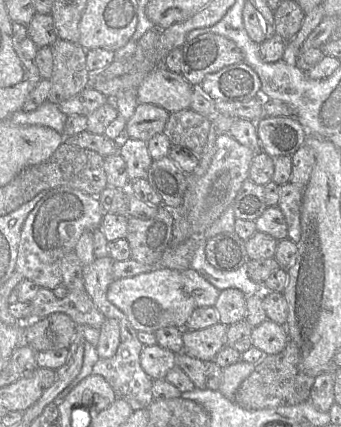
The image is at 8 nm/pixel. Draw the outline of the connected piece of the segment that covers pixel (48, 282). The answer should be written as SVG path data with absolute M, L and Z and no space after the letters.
M58 187L47 192L44 198L30 212L23 225L18 245L16 271L23 279L36 283L40 288L53 290L62 285L61 261L63 257L75 250L75 246L86 231L94 231L100 227L105 212L95 196L69 187Z

